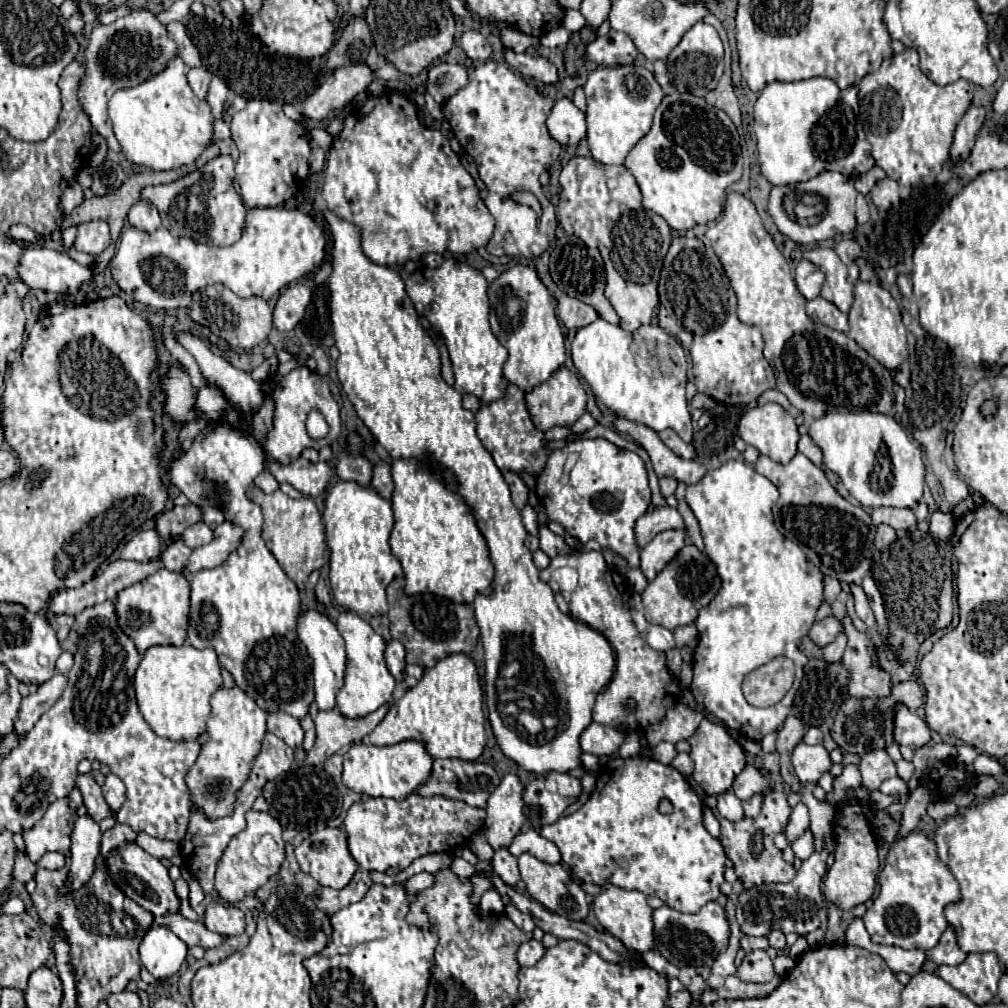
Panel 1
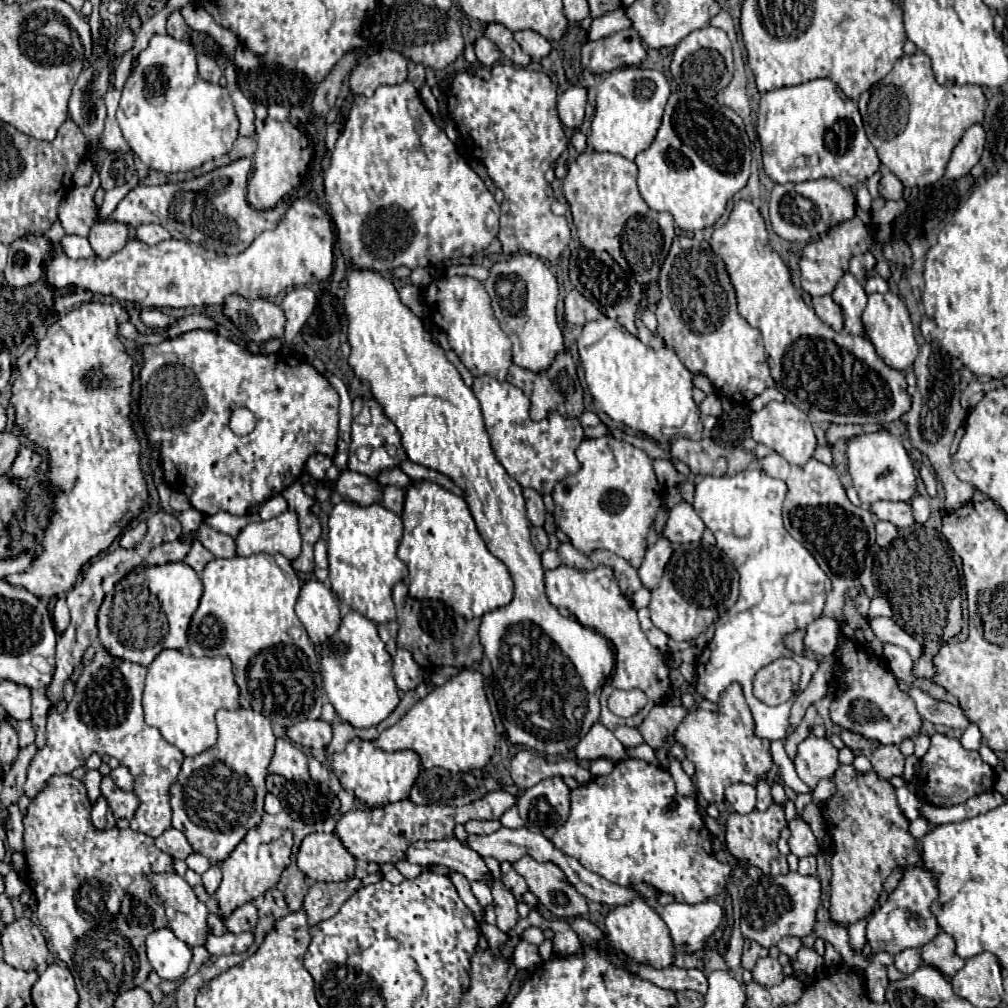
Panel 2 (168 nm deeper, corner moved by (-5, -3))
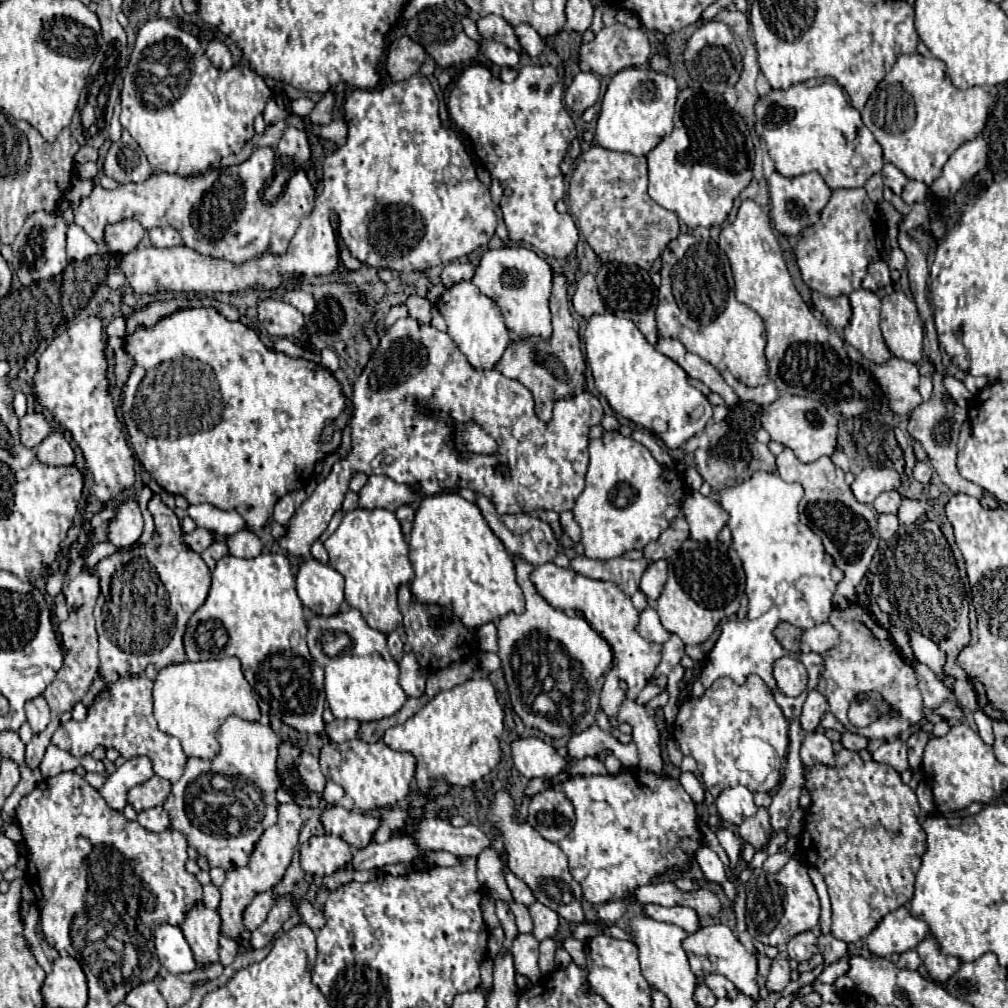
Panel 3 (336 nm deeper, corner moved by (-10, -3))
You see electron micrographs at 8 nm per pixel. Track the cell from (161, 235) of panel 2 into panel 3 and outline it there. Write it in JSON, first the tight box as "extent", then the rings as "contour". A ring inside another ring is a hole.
{"extent":[148,226,182,248],"contour":[[[170,226],[152,228],[152,230],[148,230],[148,236],[150,236],[150,242],[154,246],[158,246],[158,248],[172,248],[172,246],[180,246],[182,244],[180,234]]]}

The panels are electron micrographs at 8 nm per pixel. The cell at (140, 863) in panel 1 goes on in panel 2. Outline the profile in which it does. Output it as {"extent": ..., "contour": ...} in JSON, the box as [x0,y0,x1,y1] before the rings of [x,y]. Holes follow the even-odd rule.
{"extent":[149,874,209,948],"contour":[[[155,874],[149,880],[153,882],[157,896],[165,906],[173,934],[191,948],[203,946],[205,934],[209,934],[209,912],[205,904],[197,900],[193,888],[179,874]]]}

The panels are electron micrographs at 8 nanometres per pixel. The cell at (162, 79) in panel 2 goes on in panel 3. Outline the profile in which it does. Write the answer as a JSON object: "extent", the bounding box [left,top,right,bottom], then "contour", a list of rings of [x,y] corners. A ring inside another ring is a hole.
{"extent":[120,18,272,176],"contour":[[[156,18],[146,22],[138,32],[136,48],[132,50],[132,58],[126,68],[120,98],[122,128],[128,130],[130,136],[140,144],[150,166],[156,172],[194,176],[206,172],[220,158],[238,154],[242,150],[242,146],[254,136],[254,116],[264,110],[272,94],[266,82],[248,66],[240,64],[228,72],[214,68],[206,58],[202,44],[192,34],[180,30],[170,20]]]}

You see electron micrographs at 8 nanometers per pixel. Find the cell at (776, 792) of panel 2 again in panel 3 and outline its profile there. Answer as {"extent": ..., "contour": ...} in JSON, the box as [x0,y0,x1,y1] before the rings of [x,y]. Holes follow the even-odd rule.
{"extent":[768,720,804,832],"contour":[[[790,720],[788,738],[790,738],[790,746],[788,746],[788,756],[786,756],[786,764],[784,764],[784,778],[768,808],[774,832],[788,826],[792,814],[798,810],[800,790],[804,786],[804,766],[798,756],[798,750],[802,744],[802,728],[800,728],[798,720]]]}

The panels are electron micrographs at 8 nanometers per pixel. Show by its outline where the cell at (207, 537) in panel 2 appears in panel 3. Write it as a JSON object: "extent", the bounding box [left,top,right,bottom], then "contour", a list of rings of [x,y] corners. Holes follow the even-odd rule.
{"extent":[224,530,262,558],"contour":[[[242,530],[232,536],[226,536],[224,542],[228,546],[230,556],[236,556],[236,558],[254,558],[262,552],[262,544],[258,536],[250,530]]]}

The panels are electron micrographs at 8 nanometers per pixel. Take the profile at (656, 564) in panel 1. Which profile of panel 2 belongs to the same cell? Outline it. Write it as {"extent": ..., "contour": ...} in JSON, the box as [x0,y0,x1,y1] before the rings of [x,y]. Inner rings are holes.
{"extent":[639,538,673,590],"contour":[[[659,538],[651,548],[647,548],[643,564],[639,566],[639,580],[647,590],[657,588],[657,584],[659,584],[659,580],[663,576],[665,564],[671,558],[671,552],[673,552],[671,544],[665,538]]]}

